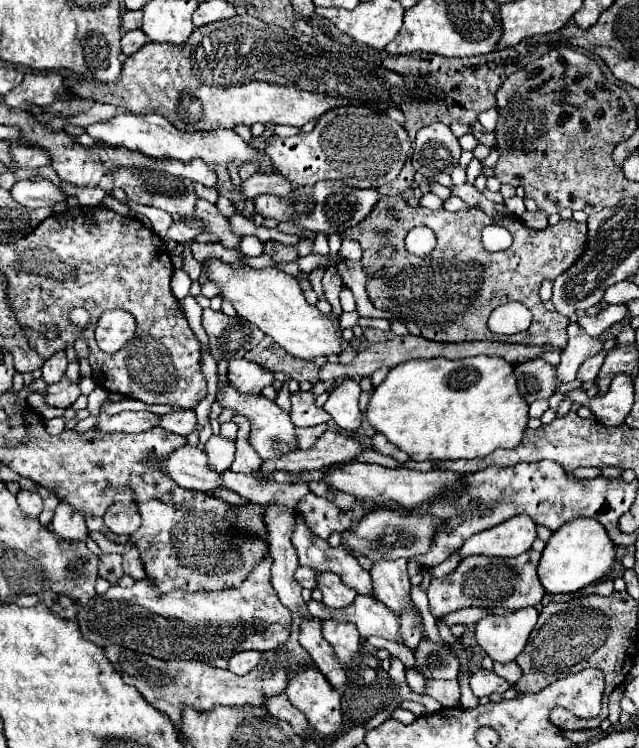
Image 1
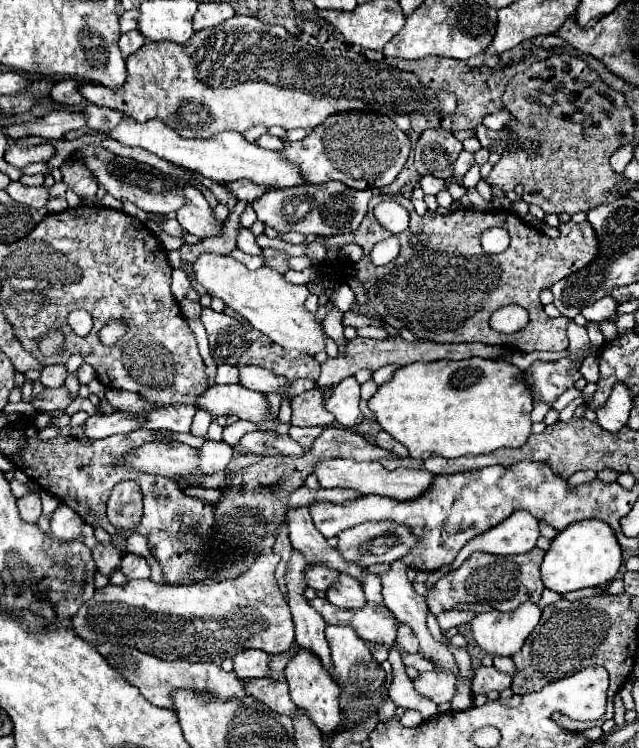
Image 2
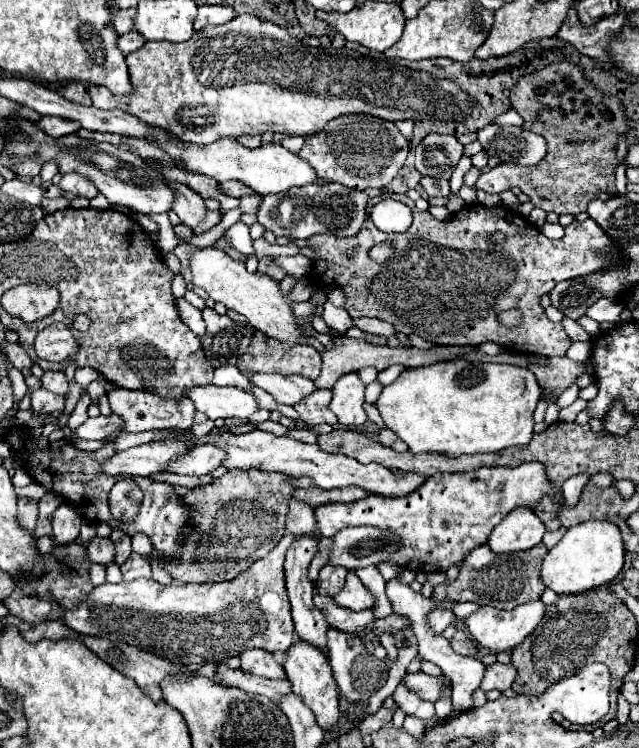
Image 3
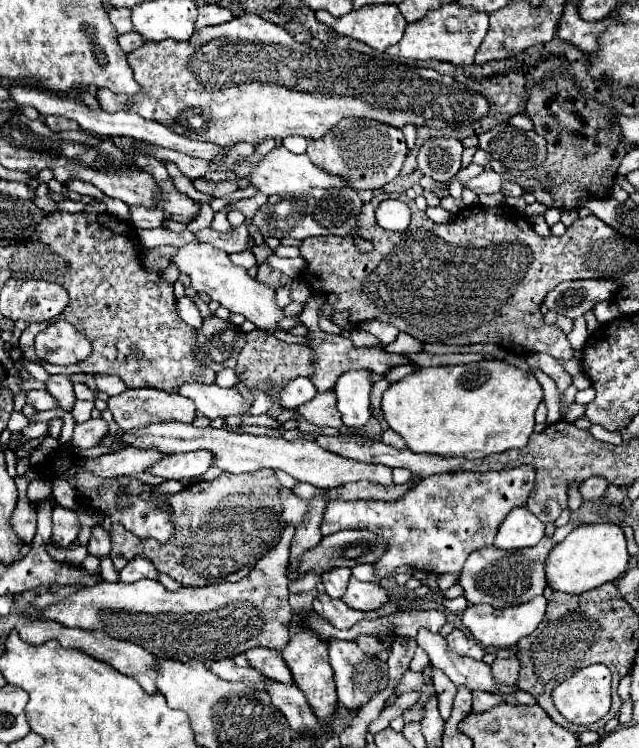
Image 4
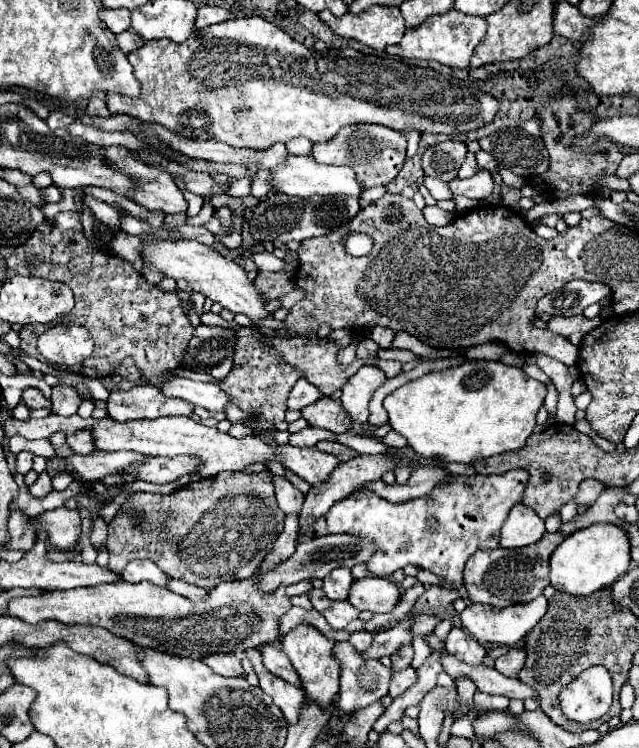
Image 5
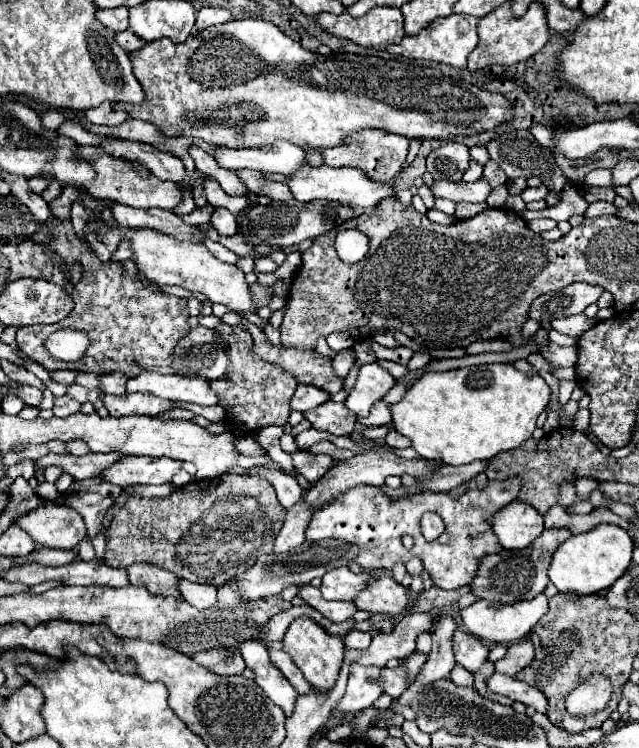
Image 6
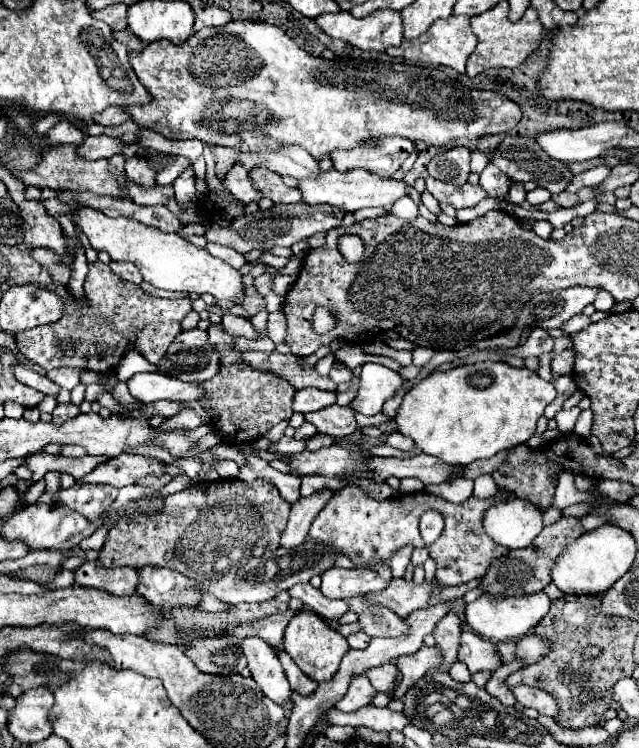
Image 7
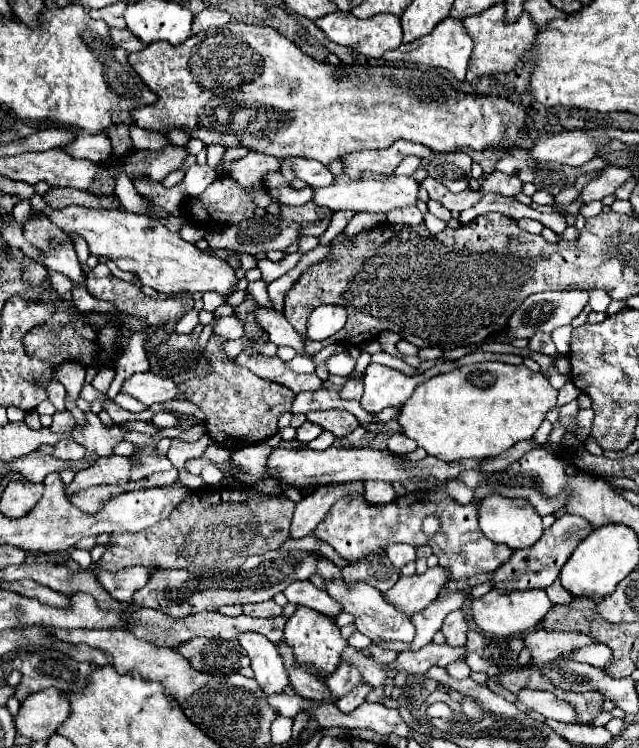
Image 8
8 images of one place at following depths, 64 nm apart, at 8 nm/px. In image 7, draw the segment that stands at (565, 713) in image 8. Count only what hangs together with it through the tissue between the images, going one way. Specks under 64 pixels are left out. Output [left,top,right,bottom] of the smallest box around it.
[510,684,560,716]

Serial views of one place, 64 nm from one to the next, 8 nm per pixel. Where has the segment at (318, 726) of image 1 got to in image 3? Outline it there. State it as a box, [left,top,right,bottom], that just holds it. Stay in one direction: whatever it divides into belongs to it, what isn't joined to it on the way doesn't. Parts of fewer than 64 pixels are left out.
[282,640,340,730]

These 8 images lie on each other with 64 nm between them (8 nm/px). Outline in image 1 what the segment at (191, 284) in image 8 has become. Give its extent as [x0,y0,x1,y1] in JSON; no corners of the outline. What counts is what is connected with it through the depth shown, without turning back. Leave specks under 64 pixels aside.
[202,258,340,360]

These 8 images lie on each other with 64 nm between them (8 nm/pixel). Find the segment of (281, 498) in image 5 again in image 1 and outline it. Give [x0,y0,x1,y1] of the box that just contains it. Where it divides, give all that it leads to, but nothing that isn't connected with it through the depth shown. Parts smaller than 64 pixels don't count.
[292,514,372,594]

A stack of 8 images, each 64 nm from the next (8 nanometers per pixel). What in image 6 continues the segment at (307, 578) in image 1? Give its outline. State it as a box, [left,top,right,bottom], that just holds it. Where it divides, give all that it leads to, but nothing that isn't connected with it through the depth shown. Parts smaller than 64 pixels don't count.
[320,567,386,600]

